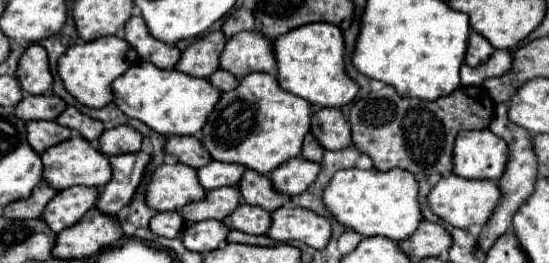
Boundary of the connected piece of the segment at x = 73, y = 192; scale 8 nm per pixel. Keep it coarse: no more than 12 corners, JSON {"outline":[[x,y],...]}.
{"outline":[[97,188],[57,192],[41,220],[61,232],[97,202]]}

